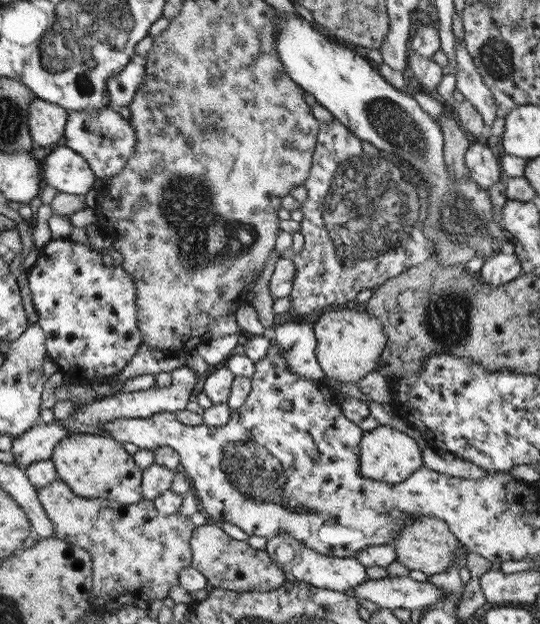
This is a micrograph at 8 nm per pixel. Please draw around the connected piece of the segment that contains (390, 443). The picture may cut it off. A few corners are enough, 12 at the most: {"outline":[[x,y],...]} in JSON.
{"outline":[[379,425],[363,432],[363,477],[396,484],[422,467],[410,436]]}

